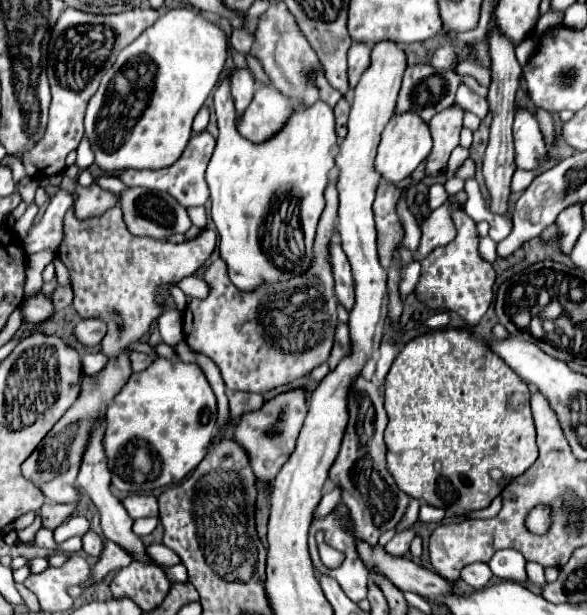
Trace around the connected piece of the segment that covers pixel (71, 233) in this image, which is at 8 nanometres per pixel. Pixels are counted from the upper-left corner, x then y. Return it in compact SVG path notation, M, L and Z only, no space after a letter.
M73 208L65 214L65 236L59 246L59 258L69 268L71 286L75 292L73 306L79 316L99 318L107 324L107 334L101 342L101 352L109 358L107 366L95 376L83 376L81 394L75 404L63 414L63 418L47 432L35 452L23 462L21 470L49 502L77 504L81 502L81 490L75 484L79 464L83 458L83 446L87 446L87 432L91 432L91 420L105 416L107 404L123 388L131 376L131 360L127 346L139 342L159 318L159 304L155 304L155 288L159 284L177 282L195 274L215 250L217 236L213 230L203 230L195 240L181 244L165 244L153 238L133 236L123 220L121 208L109 208L99 218L79 220Z

